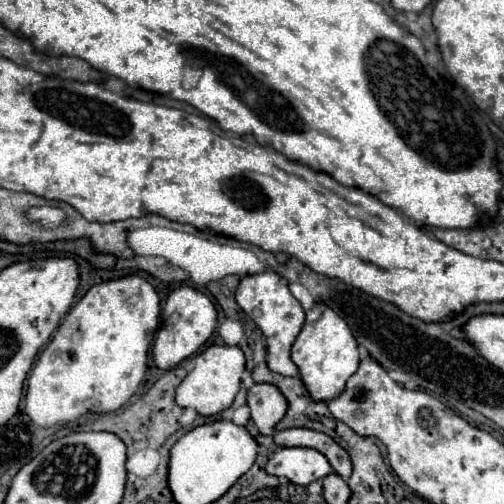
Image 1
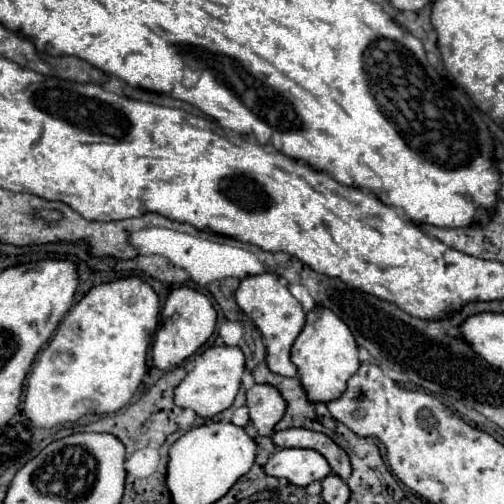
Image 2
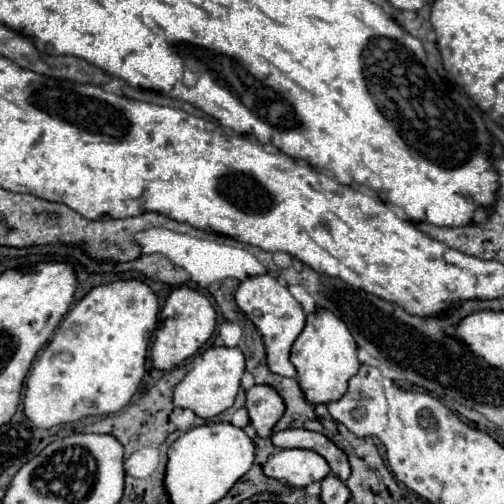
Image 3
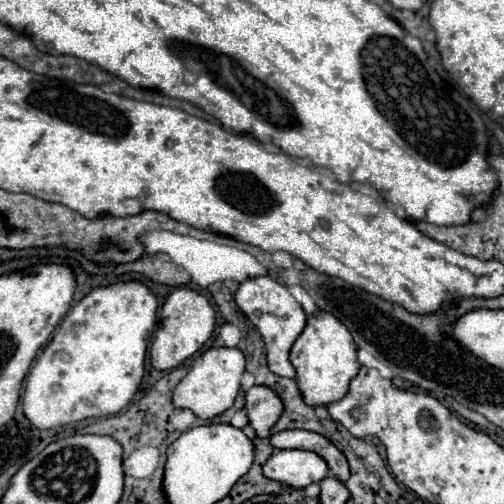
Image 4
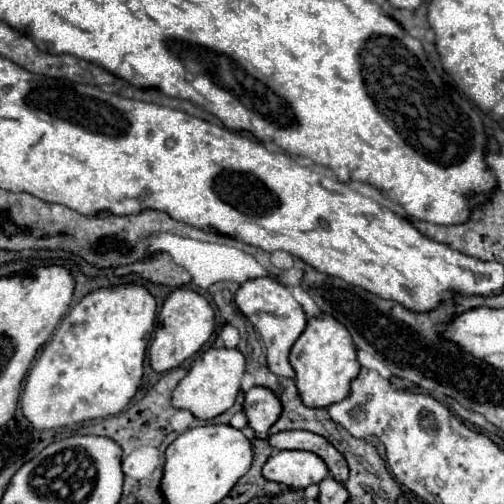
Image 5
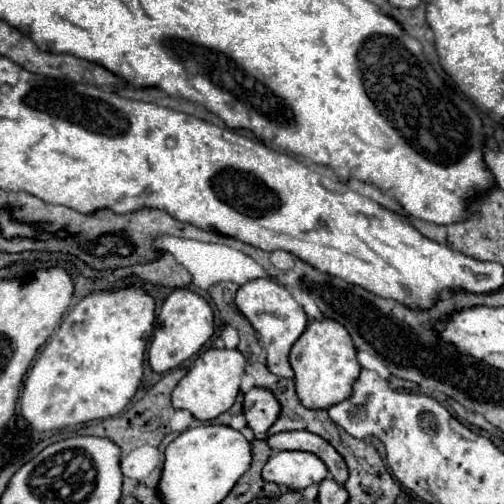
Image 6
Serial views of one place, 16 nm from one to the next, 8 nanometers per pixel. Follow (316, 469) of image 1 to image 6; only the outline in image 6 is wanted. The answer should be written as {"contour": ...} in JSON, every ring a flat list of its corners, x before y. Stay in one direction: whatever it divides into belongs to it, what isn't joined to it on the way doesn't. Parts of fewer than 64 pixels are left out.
{"contour":[[284,450,274,452,262,468,262,476,268,482,288,486,290,490,304,490,310,484,318,484,328,476,326,464,312,452]]}

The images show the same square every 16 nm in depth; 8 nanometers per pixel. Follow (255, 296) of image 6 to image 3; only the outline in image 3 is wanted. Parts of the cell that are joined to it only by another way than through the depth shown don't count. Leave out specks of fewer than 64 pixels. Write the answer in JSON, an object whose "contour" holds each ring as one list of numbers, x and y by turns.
{"contour":[[272,274,252,276,252,278,244,280,244,282,240,282,240,286,236,290,236,304,256,324,256,328,260,330,260,334,264,338,264,344,266,344,268,368,274,374,294,378,296,376,296,368,290,362,290,348,292,348,294,340,298,338,298,334,302,332,302,328,306,324,306,314,300,308,298,300,288,292,288,286,282,284]]}

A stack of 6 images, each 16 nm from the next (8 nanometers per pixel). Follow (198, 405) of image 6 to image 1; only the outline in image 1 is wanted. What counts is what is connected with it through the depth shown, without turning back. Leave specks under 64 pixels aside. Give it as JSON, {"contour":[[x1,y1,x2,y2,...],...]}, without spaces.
{"contour":[[210,346,194,358,194,370,182,380,176,390,176,404,194,408,202,416,214,416,226,410,240,390,244,372,244,352,238,346]]}

